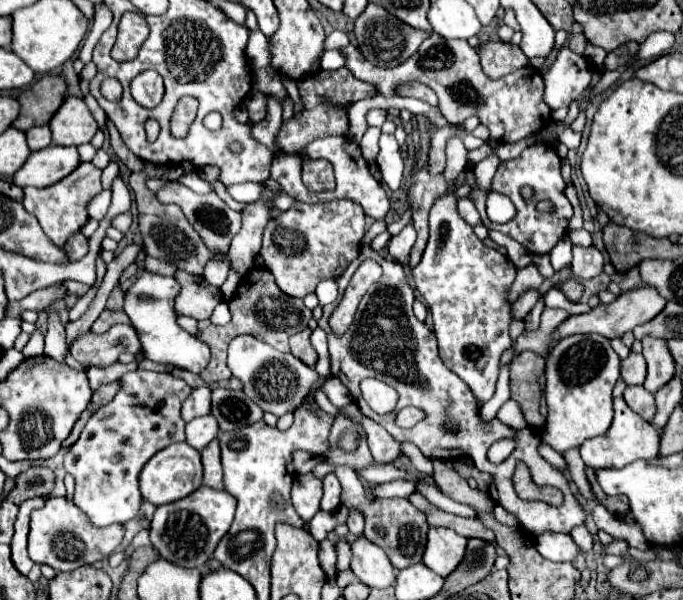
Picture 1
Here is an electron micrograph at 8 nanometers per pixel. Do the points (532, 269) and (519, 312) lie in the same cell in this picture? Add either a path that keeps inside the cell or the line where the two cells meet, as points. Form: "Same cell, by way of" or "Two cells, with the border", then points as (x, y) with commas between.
Two cells, with the border (513, 303), (518, 299), (518, 296), (522, 292), (525, 292), (529, 289), (537, 289)

